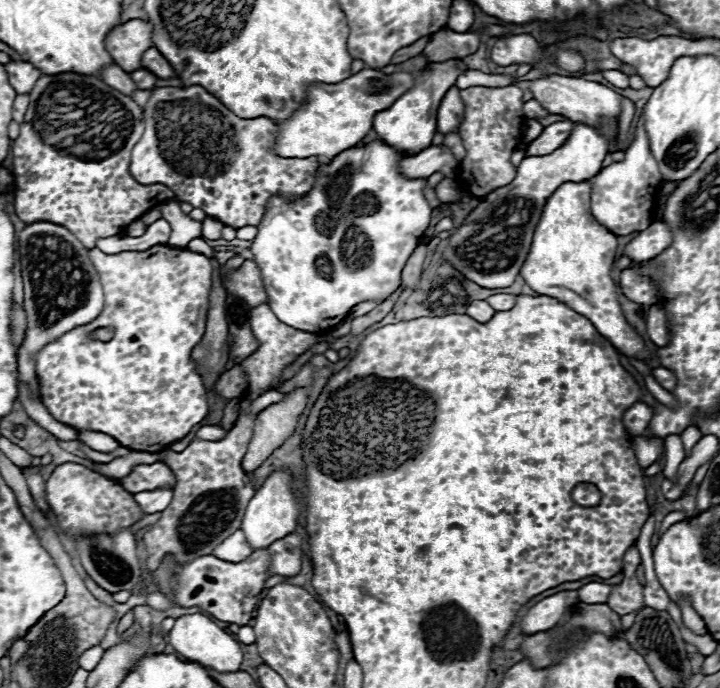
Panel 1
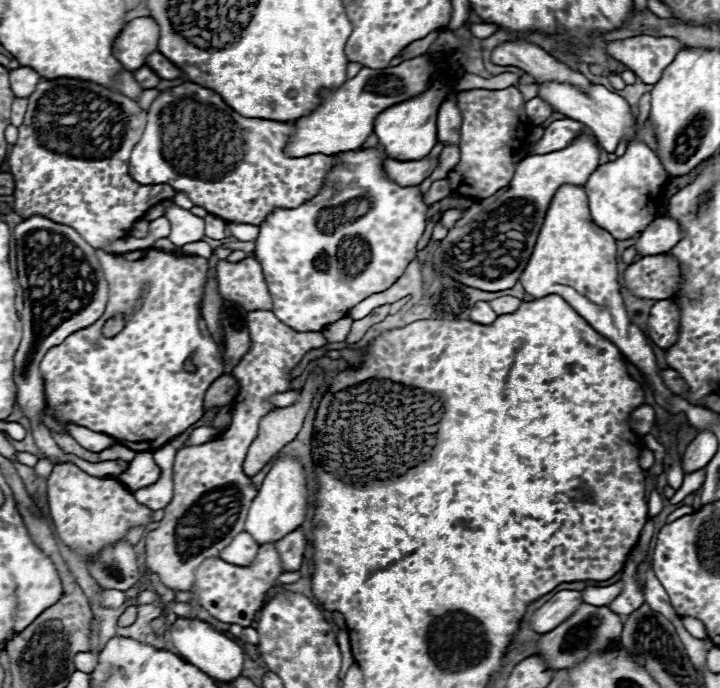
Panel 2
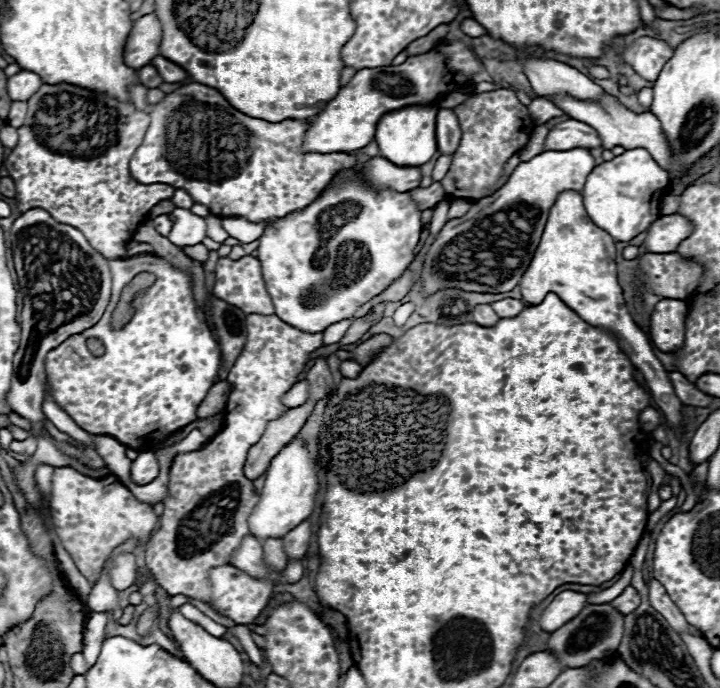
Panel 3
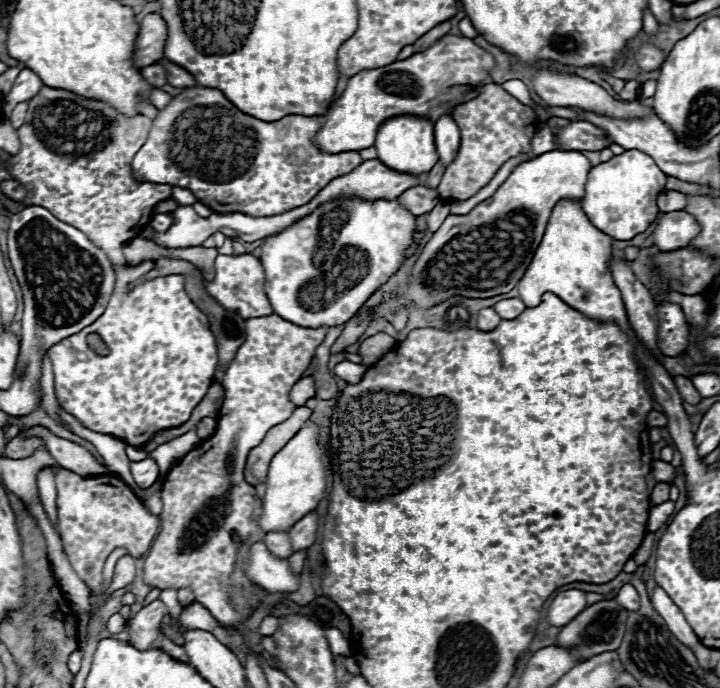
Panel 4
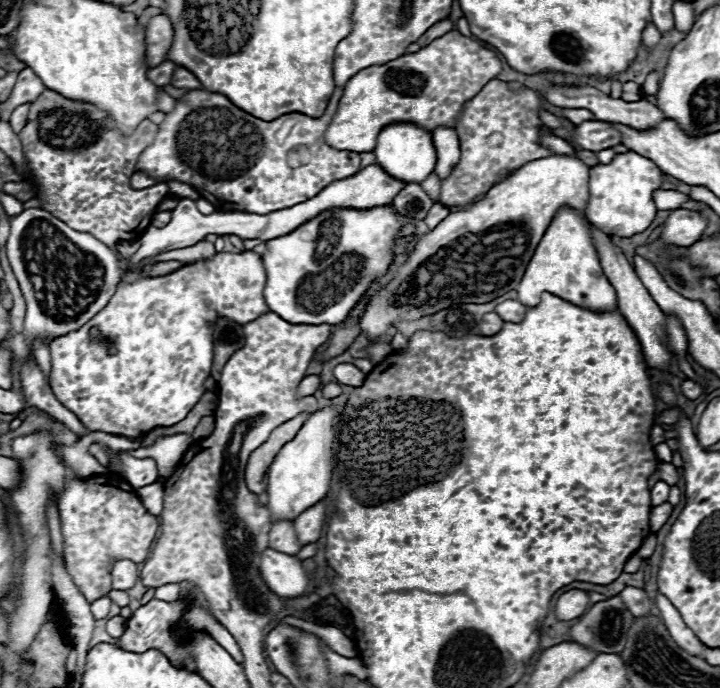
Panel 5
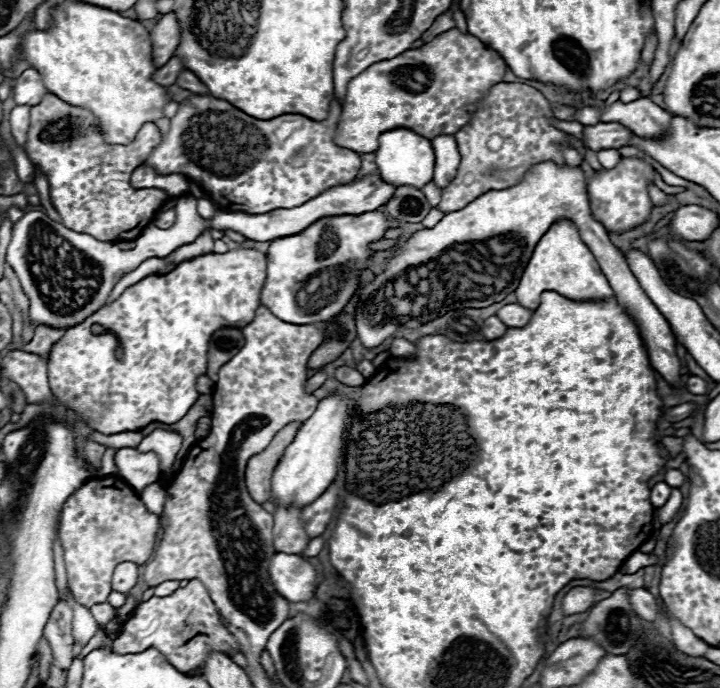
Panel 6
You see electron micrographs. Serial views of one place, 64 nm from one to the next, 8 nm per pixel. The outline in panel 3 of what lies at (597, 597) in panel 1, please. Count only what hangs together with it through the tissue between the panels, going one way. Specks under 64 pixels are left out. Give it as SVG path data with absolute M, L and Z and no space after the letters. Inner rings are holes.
M628 564L622 571L622 578L608 590L602 590L602 592L596 592L596 594L590 594L590 604L606 604L606 602L612 602L628 584L630 584L630 578L632 578L632 564Z

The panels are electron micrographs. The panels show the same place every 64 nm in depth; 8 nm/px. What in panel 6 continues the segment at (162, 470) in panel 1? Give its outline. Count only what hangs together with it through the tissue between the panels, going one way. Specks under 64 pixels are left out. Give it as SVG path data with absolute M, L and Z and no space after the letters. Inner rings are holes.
M120 448L116 452L116 466L118 476L122 476L126 484L136 492L142 492L150 484L156 484L162 476L158 454L138 452L138 448Z

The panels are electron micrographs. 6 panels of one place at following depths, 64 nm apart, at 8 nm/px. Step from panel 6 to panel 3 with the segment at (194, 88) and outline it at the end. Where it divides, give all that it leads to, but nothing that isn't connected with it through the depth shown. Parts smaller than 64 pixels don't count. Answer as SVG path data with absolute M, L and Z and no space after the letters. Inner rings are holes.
M156 56L156 58L152 60L152 66L158 68L158 72L162 74L164 82L174 84L174 82L184 82L184 80L188 78L188 74L186 74L178 64L174 64L174 62L170 62L170 60L162 58L162 56Z

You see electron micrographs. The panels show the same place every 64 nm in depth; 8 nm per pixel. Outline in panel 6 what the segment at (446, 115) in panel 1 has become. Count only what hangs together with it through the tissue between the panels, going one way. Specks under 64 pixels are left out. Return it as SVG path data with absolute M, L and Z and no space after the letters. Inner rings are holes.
M436 136L432 140L434 154L436 154L436 168L434 168L434 184L438 188L446 188L458 170L460 164L460 154L456 148L454 136Z

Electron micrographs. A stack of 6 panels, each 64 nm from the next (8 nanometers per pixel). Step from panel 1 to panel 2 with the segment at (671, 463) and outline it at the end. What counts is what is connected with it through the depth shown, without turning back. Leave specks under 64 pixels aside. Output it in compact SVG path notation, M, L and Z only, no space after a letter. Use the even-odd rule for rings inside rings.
M680 464L672 466L670 472L668 472L668 484L670 484L674 490L678 490L678 488L682 486L682 478L684 478L684 472L682 472Z

